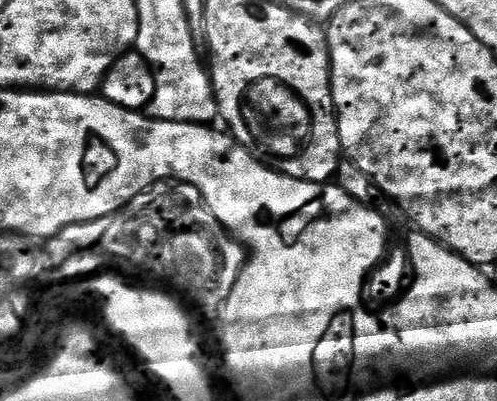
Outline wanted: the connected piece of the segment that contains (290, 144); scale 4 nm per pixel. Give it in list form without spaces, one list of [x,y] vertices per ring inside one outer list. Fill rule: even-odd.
[[[283,83],[283,101],[291,115],[285,117],[285,129],[281,131],[279,139],[275,143],[267,143],[262,156],[267,159],[280,157],[284,165],[282,168],[288,177],[302,177],[304,181],[330,182],[338,174],[341,158],[344,156],[334,108],[323,109],[315,103],[301,105],[297,101],[297,93],[289,89],[289,83]]]

